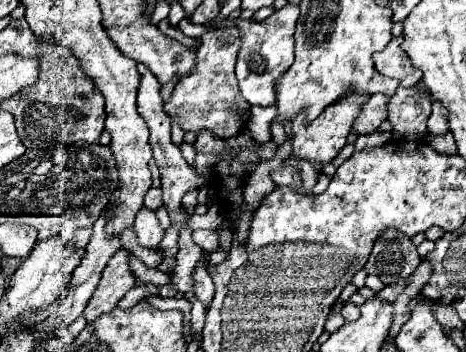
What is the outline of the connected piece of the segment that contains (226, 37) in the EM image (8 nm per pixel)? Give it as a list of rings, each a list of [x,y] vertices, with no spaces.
[[[232,25],[224,29],[206,31],[200,37],[202,45],[196,51],[196,57],[198,57],[196,71],[192,71],[192,75],[176,83],[170,101],[166,101],[164,105],[164,109],[178,119],[184,131],[196,133],[200,129],[210,129],[210,131],[216,131],[216,135],[220,137],[232,137],[240,133],[242,127],[246,127],[246,121],[250,117],[250,103],[240,95],[236,75],[234,75],[236,57],[242,45],[240,33],[242,33],[240,27]]]

